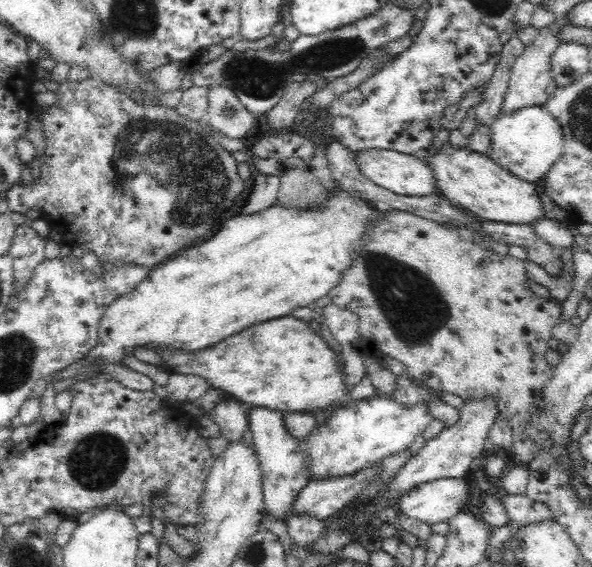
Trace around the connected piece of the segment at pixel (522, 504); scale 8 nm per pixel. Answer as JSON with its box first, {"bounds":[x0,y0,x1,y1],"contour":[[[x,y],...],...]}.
{"bounds":[497,490,554,526],"contour":[[[500,490],[497,497],[507,512],[509,522],[515,526],[536,522],[543,518],[554,519],[550,510],[547,510],[542,503],[534,502],[526,493],[510,494]]]}

